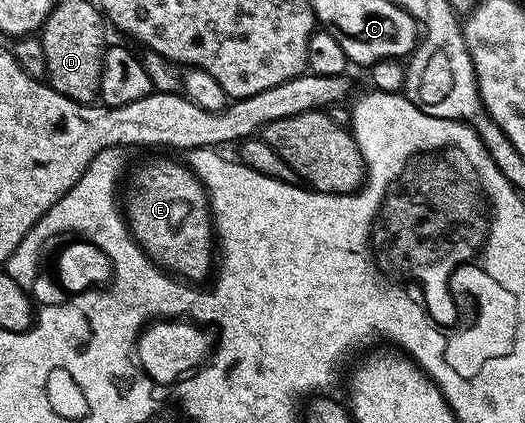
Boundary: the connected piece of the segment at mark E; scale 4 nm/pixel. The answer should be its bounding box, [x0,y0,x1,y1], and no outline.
[124,160,216,283]

